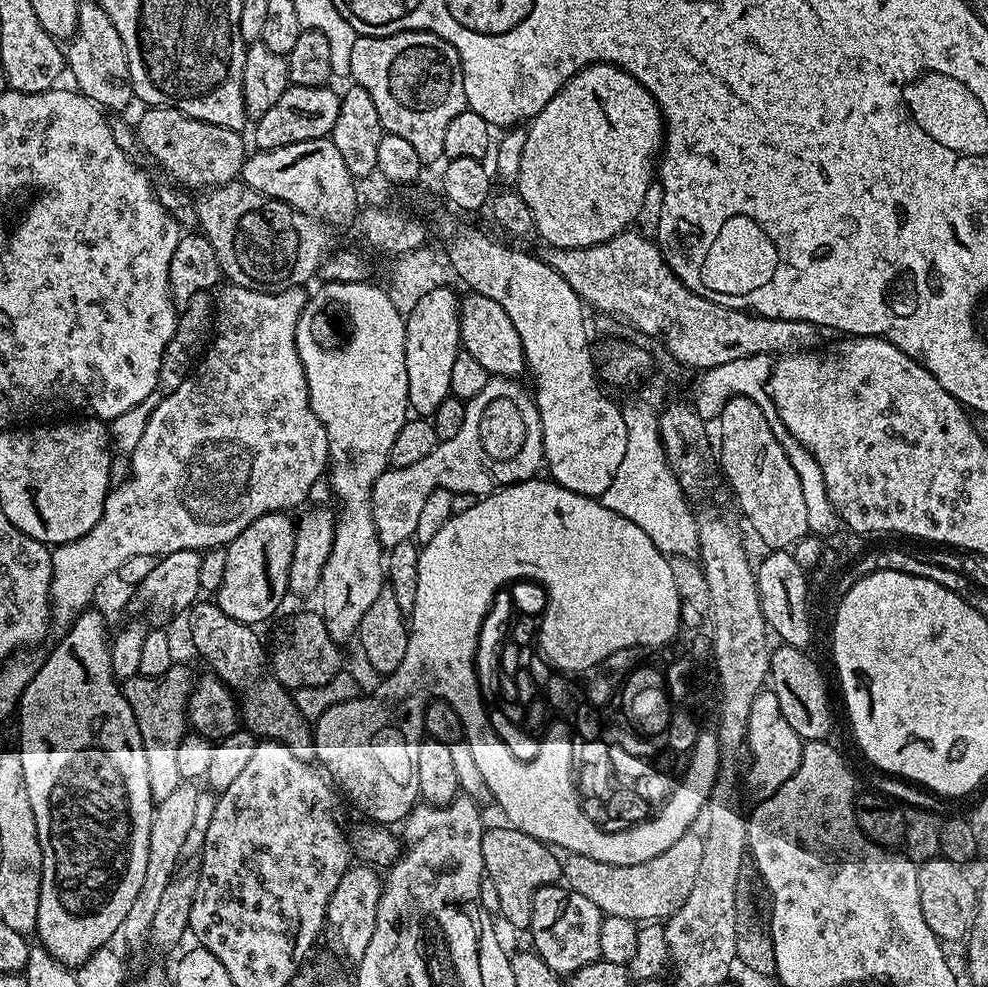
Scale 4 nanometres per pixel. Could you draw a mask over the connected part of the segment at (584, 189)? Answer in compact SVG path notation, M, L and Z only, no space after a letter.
M589 64L583 68L577 76L565 84L564 89L550 102L546 102L543 110L527 125L526 146L522 150L522 166L518 177L518 191L526 206L530 206L530 214L536 223L535 231L540 232L540 236L546 243L552 244L553 249L558 248L589 248L595 244L602 244L606 240L611 240L613 236L620 235L629 227L628 224L640 212L640 207L644 204L644 199L648 196L648 183L653 183L654 168L652 172L652 155L656 152L656 147L660 144L660 124L662 128L662 113L660 105L651 92L645 90L643 84L639 84L629 72L623 72L615 64Z

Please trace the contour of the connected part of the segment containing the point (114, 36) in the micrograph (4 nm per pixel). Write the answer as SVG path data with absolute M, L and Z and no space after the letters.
M94 2L81 3L80 24L76 27L76 35L67 45L66 64L70 69L70 76L72 72L76 79L75 87L80 95L99 104L101 109L120 114L128 103L133 103L134 93L126 46L122 46L122 38L114 27L114 22L110 22L110 14L106 14L102 6Z

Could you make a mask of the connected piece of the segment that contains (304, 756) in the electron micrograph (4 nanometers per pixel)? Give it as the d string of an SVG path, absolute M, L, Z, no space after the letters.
M197 602L192 605L190 612L191 615L196 615L192 620L192 644L200 651L201 658L212 667L209 669L214 675L229 686L252 684L252 688L246 689L238 696L238 716L243 727L257 738L267 738L288 745L297 760L311 761L316 754L316 745L310 735L310 728L306 723L305 716L295 704L289 689L282 687L271 675L260 676L260 640L256 637L257 629L253 625L243 624L230 618L226 613L221 612L215 602L208 602L208 604Z

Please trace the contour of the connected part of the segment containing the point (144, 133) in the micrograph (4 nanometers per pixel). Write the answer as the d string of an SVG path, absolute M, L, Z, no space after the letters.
M155 106L149 107L144 110L144 113L140 116L140 144L173 176L176 180L181 180L184 184L189 184L192 188L200 188L203 184L208 184L207 186L219 186L221 184L226 184L235 181L237 177L241 175L242 169L244 167L244 162L246 159L246 151L244 152L244 144L240 141L241 133L239 131L230 128L219 128L217 124L203 124L201 120L194 120L191 116L186 115L184 112L178 111L176 108L158 108Z

